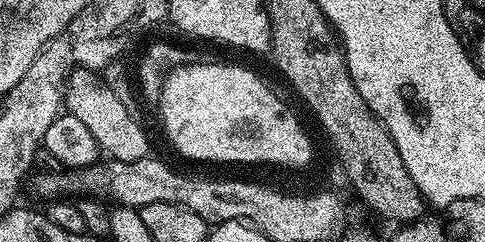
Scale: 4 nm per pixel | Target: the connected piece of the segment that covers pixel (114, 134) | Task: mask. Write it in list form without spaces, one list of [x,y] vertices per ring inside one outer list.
[[[73,68],[63,89],[64,107],[68,115],[79,118],[79,122],[83,122],[83,126],[91,130],[95,142],[108,159],[139,162],[150,155],[149,136],[145,133],[144,126],[129,113],[128,106],[117,97],[116,90],[108,88],[101,78],[98,73],[87,68]]]

